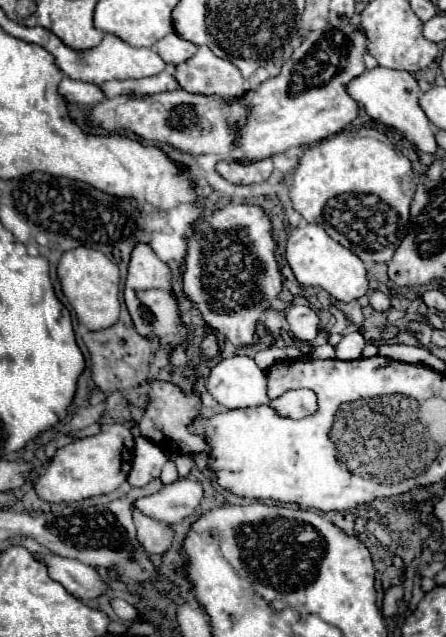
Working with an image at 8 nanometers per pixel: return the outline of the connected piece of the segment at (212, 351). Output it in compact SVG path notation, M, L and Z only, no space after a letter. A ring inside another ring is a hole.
M211 331L203 337L203 341L199 343L199 349L201 349L201 357L203 359L213 359L219 355L219 339L217 339L217 333Z

